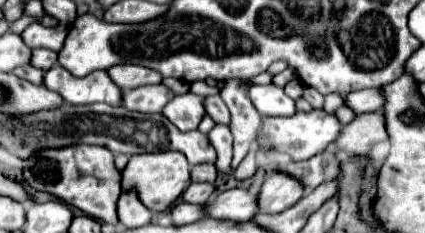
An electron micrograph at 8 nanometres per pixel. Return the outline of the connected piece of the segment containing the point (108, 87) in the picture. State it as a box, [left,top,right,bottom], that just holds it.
[44,65,122,105]

